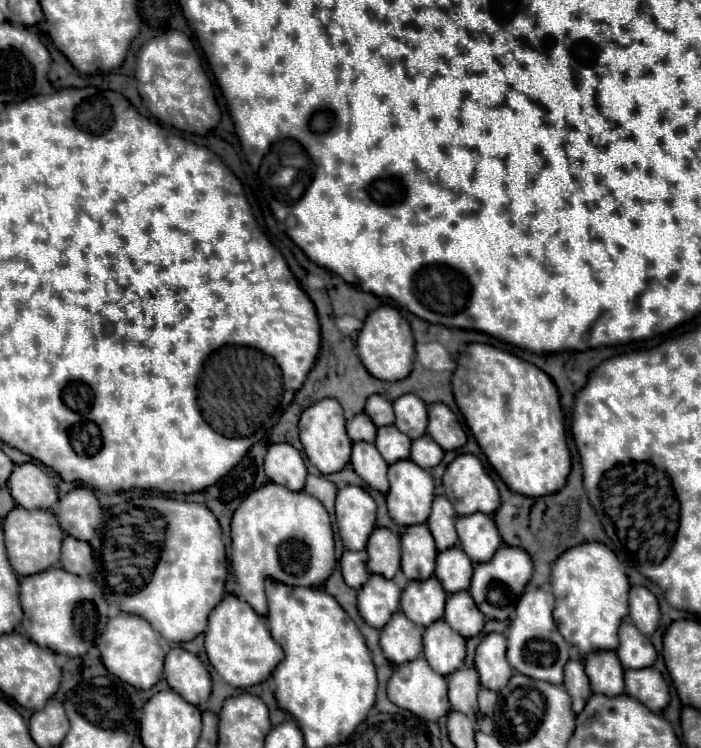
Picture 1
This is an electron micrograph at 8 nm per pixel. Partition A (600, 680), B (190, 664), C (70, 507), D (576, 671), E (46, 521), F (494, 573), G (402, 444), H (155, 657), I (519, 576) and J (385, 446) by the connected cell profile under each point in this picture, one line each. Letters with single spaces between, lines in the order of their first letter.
A
B
C
D
E
F I
G J
H

